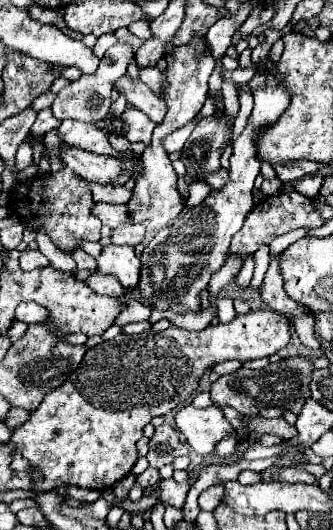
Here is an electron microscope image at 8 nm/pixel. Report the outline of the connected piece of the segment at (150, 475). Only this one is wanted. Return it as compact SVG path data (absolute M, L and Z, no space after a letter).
M146 468L140 476L136 476L136 482L138 482L142 488L150 488L150 486L154 486L156 482L160 482L158 470L156 470L156 468Z

